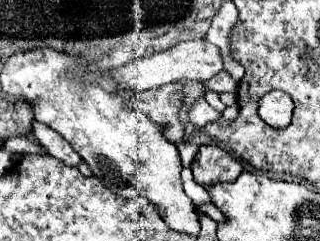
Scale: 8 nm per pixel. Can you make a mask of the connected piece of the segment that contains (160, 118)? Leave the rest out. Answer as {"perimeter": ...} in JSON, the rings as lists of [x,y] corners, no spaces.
{"perimeter":[[[169,83],[159,89],[143,91],[129,103],[129,107],[139,113],[145,113],[157,125],[161,125],[169,141],[173,143],[183,141],[183,123],[177,117],[177,111],[181,109],[181,87],[179,85]]]}

